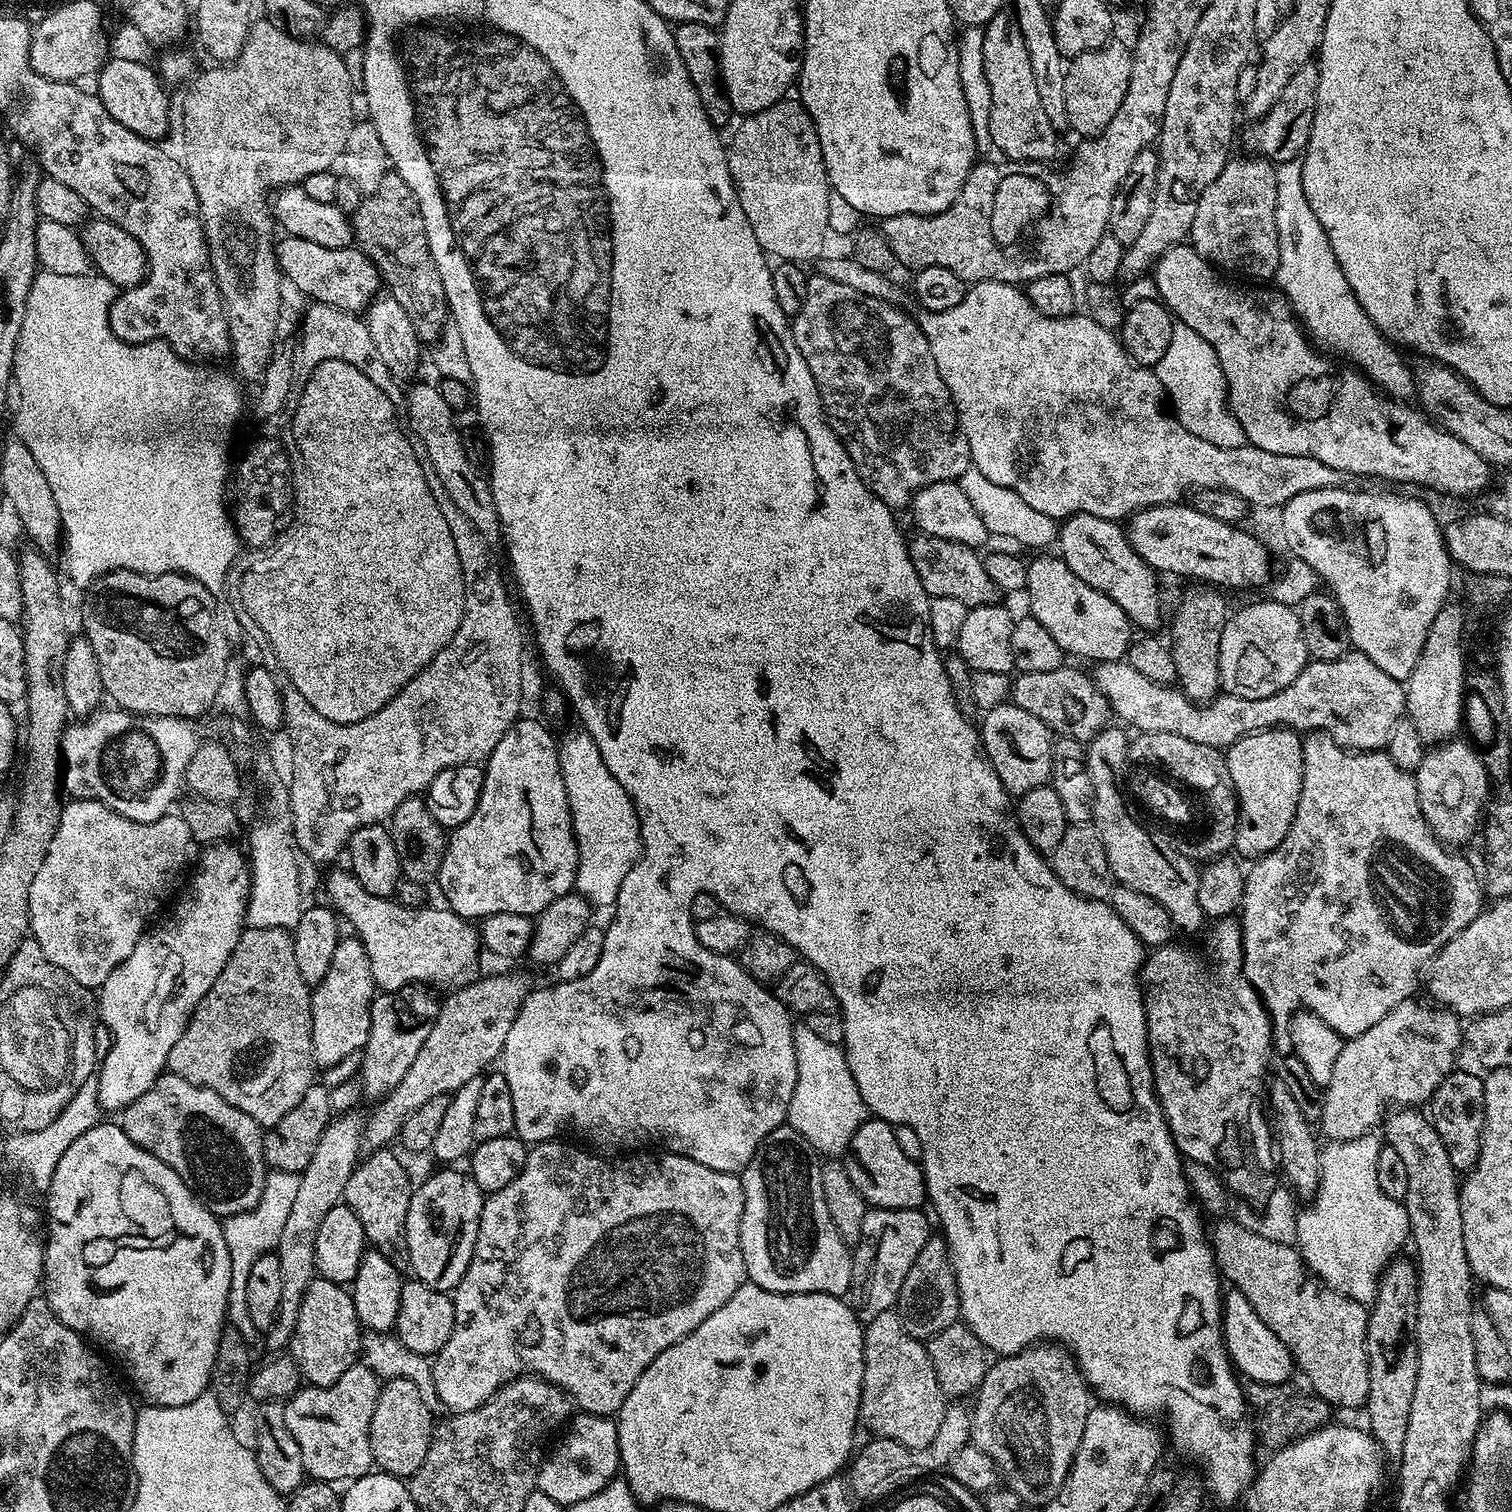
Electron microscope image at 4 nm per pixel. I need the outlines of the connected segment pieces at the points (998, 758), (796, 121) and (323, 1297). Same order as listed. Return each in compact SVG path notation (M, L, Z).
M1011 702L1002 706L994 706L994 710L983 713L984 725L979 725L980 739L984 745L984 753L994 766L1002 786L1009 797L1019 798L1038 786L1049 783L1052 774L1052 741L1054 733L1042 722L1042 718L1034 718L1018 705Z
M785 98L774 102L770 106L766 106L766 110L755 112L752 116L743 117L739 121L740 129L732 136L732 144L727 145L728 153L728 169L732 175L732 183L736 185L736 193L740 199L742 210L746 210L746 218L750 222L750 226L754 230L754 238L758 238L758 242L762 246L762 250L772 258L780 262L815 262L825 255L824 235L829 235L828 216L827 216L827 198L830 191L828 182L828 171L824 165L822 158L822 146L818 142L818 130L814 130L814 122L810 118L810 114L804 109L803 104L796 98Z
M314 1278L310 1286L306 1286L290 1345L290 1355L299 1366L301 1377L314 1388L338 1382L338 1378L361 1359L361 1337L360 1319L354 1310L351 1291L345 1285Z

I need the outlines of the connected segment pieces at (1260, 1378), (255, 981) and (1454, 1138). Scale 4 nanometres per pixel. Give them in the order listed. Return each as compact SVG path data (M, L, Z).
M1235 1290L1225 1291L1222 1296L1222 1315L1224 1318L1224 1345L1228 1347L1228 1359L1231 1360L1233 1369L1245 1381L1248 1379L1253 1380L1256 1384L1284 1384L1291 1378L1292 1368L1294 1372L1294 1357L1291 1348L1282 1342L1282 1338L1278 1338L1278 1334L1274 1334L1274 1330L1270 1330L1270 1326L1266 1326L1266 1322L1262 1322L1262 1318L1258 1318L1258 1310L1250 1306L1246 1294Z
M245 927L234 954L222 966L222 974L198 1002L178 1042L174 1042L167 1071L194 1086L212 1088L261 1126L276 1124L302 1102L302 1094L317 1079L318 1065L312 1053L312 988L298 970L289 929Z
M1453 1070L1434 1090L1430 1101L1430 1116L1435 1121L1438 1134L1450 1154L1450 1162L1457 1173L1467 1173L1476 1165L1480 1153L1480 1139L1484 1133L1484 1082L1472 1072Z

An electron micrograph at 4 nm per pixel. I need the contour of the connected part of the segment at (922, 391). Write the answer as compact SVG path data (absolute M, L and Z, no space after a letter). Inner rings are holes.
M812 274L809 275L806 286L806 302L802 302L802 310L798 310L791 326L794 342L802 358L806 358L810 374L814 374L814 382L820 391L820 400L824 404L824 415L828 418L828 425L842 442L846 454L850 454L862 482L875 496L882 498L882 502L886 502L888 508L901 510L900 508L907 509L912 503L912 495L926 485L943 480L959 481L963 472L972 464L972 456L968 453L968 443L964 441L960 430L956 404L946 382L942 382L942 374L938 374L938 366L934 366L934 354L930 354L930 342L926 342L926 334L913 317L911 320L902 309L896 307L900 306L886 300L870 298L866 294L858 294L858 290L850 290L850 286L841 286L839 282L830 282L830 278Z

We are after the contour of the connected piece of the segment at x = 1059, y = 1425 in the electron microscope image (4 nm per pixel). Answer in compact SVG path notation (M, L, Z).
M1037 1342L1030 1348L1023 1348L1020 1352L1015 1352L1012 1356L1000 1356L996 1361L989 1363L988 1372L984 1375L984 1381L979 1392L975 1393L974 1404L972 1408L972 1439L971 1443L977 1444L990 1458L994 1458L999 1475L1009 1492L1018 1494L1018 1498L1025 1506L1043 1506L1052 1501L1052 1498L1060 1493L1060 1487L1068 1481L1068 1471L1072 1468L1072 1459L1076 1456L1078 1442L1082 1442L1082 1430L1086 1430L1086 1418L1090 1407L1090 1389L1083 1376L1080 1375L1080 1367L1076 1365L1076 1360L1072 1353L1064 1347L1063 1344L1055 1342Z

